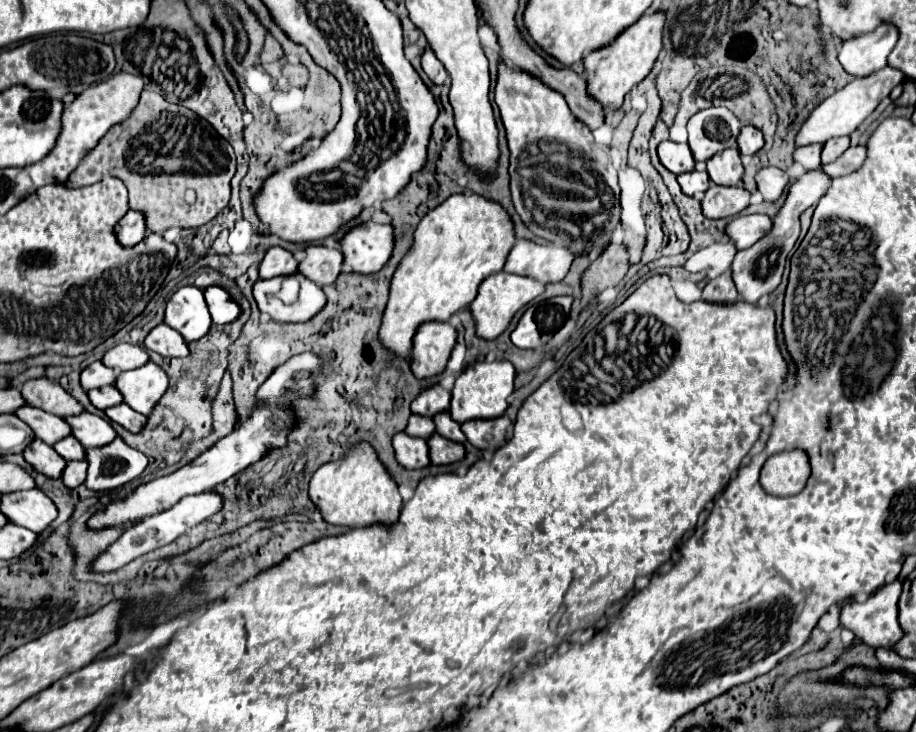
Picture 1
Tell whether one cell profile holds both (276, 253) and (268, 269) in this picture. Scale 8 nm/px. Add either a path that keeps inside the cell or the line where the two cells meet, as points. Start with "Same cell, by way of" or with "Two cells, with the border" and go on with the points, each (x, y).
Same cell, by way of (269, 259)

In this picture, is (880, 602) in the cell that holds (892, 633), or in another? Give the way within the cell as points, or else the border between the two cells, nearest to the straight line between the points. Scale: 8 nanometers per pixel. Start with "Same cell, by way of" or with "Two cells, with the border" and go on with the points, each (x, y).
Same cell, by way of (891, 607)

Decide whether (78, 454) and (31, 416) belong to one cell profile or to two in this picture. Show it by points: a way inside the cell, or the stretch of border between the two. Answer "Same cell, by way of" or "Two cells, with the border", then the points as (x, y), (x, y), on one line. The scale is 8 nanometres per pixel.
Two cells, with the border (54, 447), (54, 444), (57, 444), (58, 442), (60, 442), (60, 440), (63, 440), (64, 438), (67, 438), (71, 435)

